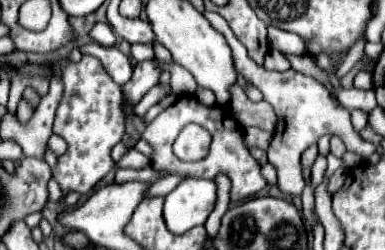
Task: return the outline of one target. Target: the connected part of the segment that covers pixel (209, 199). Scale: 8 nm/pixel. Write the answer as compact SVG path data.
M185 178L165 196L163 218L173 234L183 234L193 226L205 224L215 206L217 186L211 180Z

